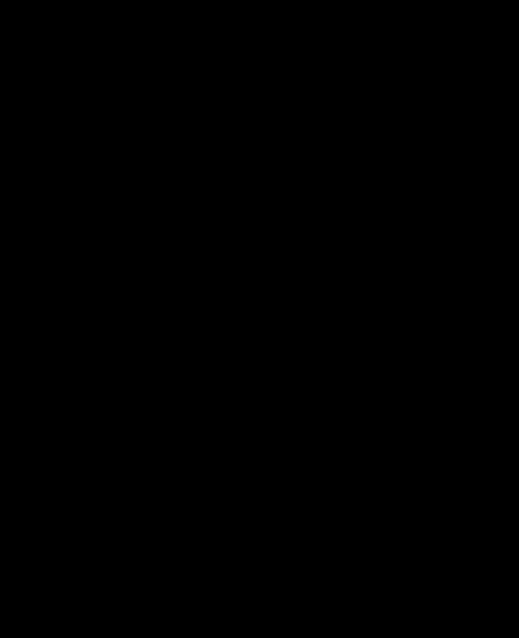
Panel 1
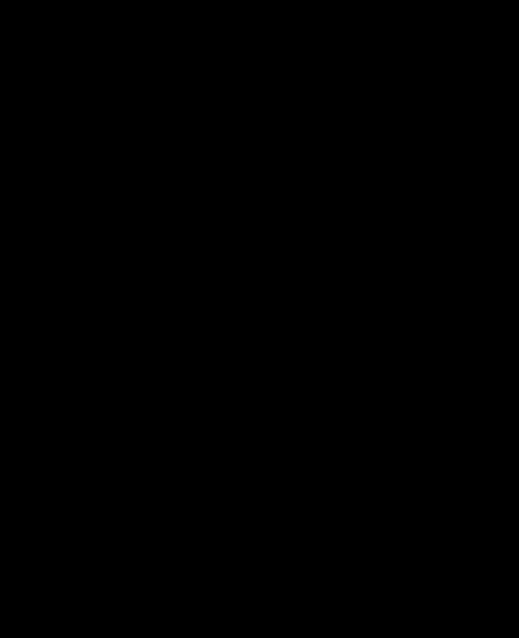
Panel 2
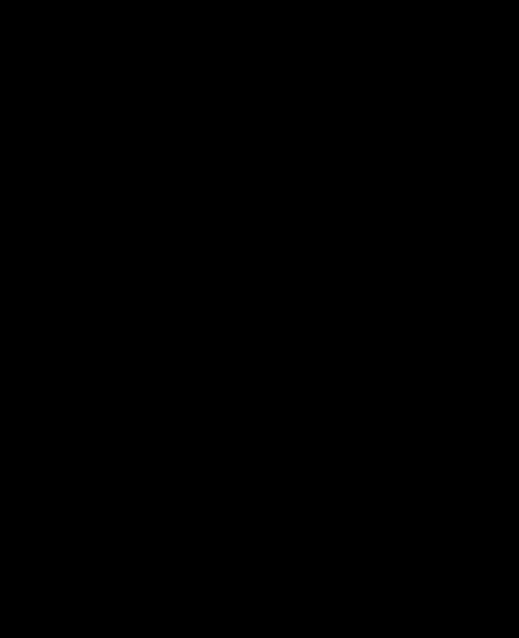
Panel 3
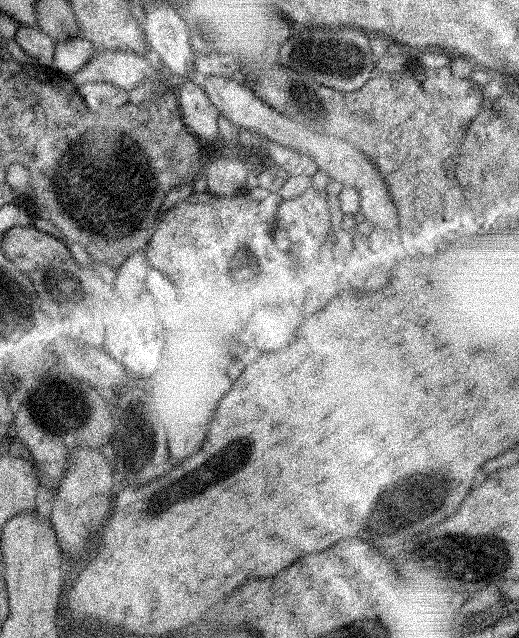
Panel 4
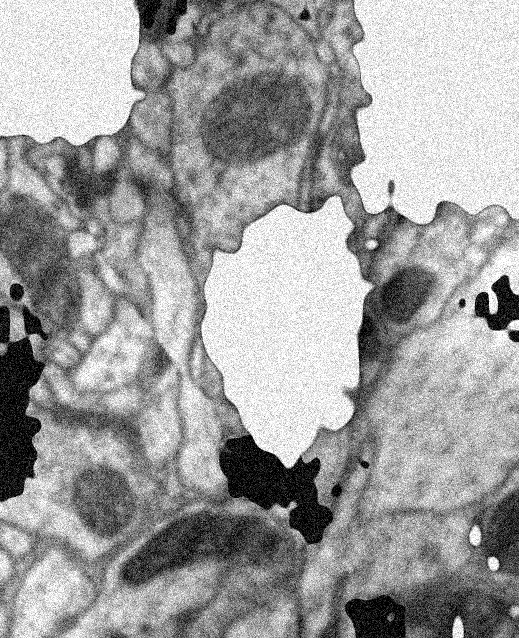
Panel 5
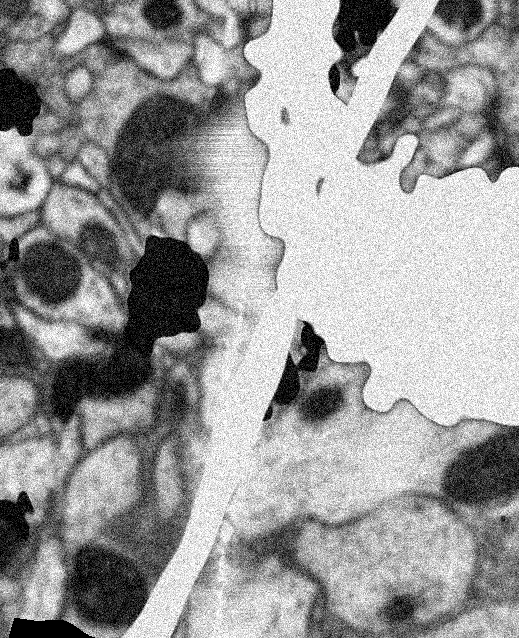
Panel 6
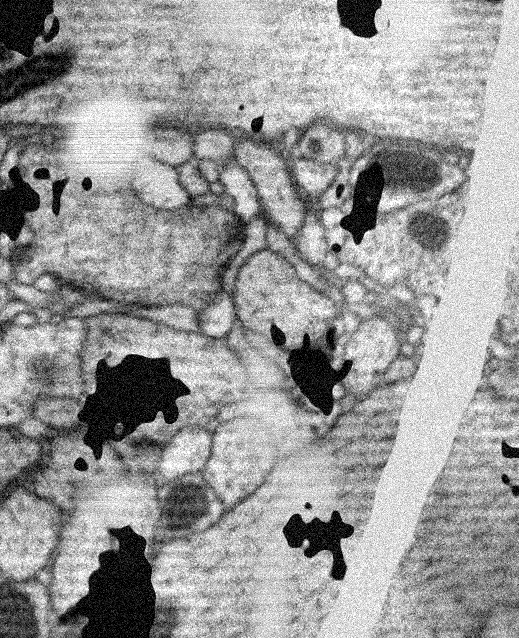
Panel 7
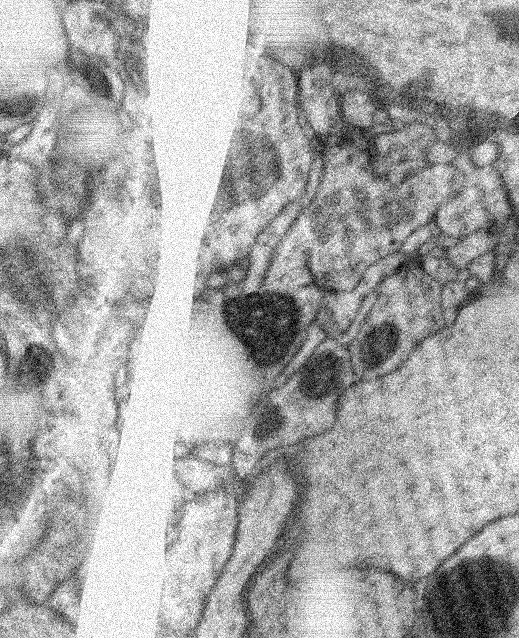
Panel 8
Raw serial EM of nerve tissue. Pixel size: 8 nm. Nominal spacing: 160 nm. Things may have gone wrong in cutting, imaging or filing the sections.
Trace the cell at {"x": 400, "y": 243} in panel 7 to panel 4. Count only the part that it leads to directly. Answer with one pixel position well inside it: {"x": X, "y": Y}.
{"x": 418, "y": 118}

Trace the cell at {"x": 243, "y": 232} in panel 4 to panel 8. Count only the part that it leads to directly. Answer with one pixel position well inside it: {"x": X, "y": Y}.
{"x": 241, "y": 332}

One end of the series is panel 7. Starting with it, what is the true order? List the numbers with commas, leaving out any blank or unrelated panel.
7, 4, 6, 8, 5

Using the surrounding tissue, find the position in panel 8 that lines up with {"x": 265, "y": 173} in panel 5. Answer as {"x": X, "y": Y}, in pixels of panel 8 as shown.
{"x": 217, "y": 226}

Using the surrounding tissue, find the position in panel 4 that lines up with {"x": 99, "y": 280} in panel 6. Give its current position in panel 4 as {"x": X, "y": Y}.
{"x": 43, "y": 312}

